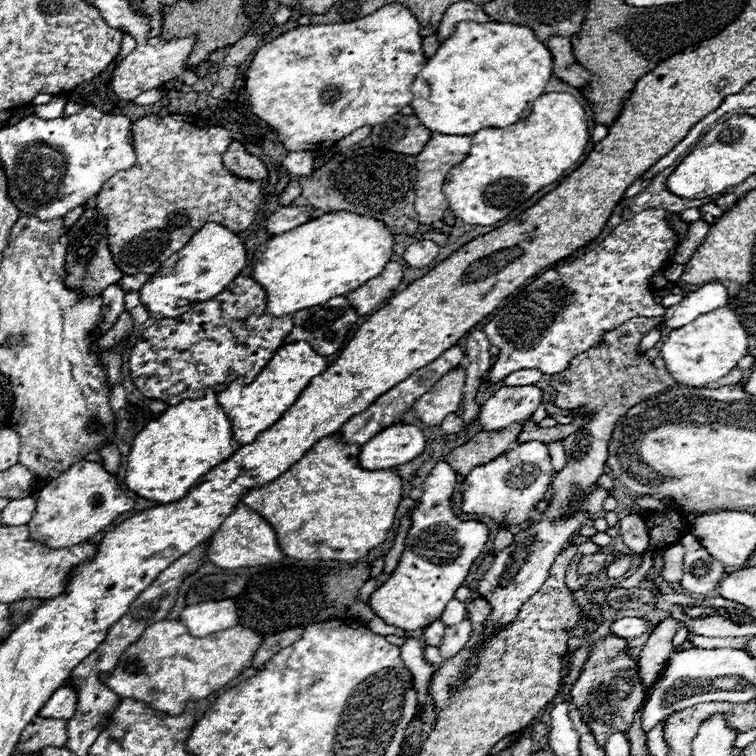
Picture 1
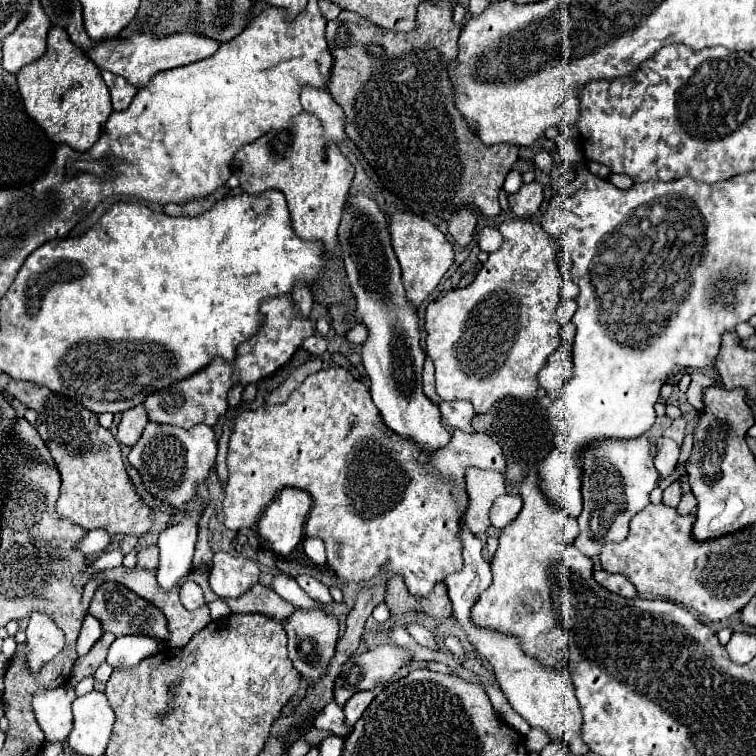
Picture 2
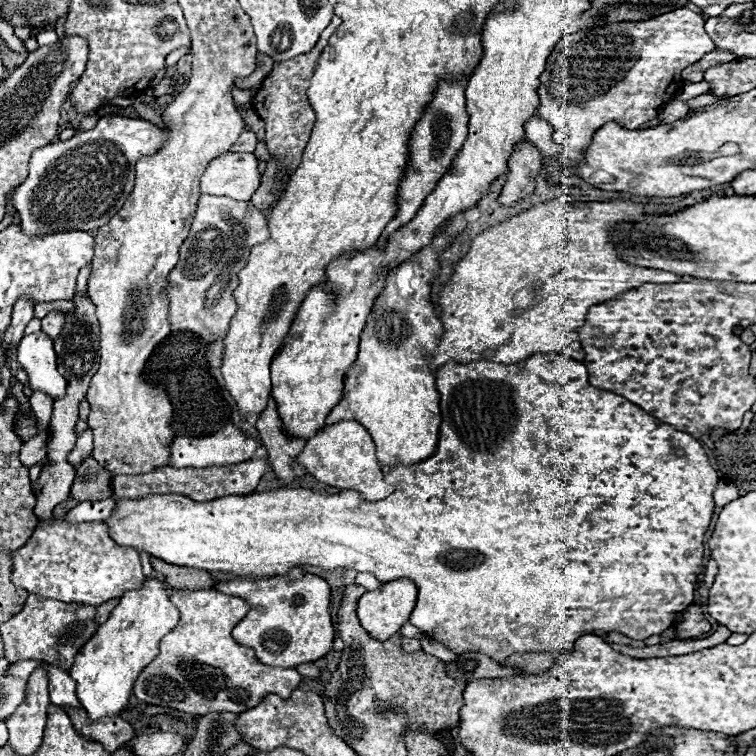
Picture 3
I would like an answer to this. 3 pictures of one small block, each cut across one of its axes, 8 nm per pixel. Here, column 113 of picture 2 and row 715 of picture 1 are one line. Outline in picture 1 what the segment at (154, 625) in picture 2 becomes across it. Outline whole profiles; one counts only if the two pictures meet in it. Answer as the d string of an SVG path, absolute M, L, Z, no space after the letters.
M608 634L600 640L596 640L590 648L588 660L582 666L582 674L572 686L570 702L578 706L582 712L582 720L592 730L600 746L606 744L608 736L616 730L628 730L634 720L634 710L640 708L644 698L642 680L638 674L638 662L636 658L626 654L626 638Z

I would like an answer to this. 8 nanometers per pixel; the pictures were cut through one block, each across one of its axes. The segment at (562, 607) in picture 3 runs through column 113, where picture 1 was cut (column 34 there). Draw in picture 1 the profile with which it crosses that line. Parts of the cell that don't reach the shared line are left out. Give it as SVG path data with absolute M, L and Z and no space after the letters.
M78 462L62 472L58 478L50 480L36 494L36 512L28 522L34 540L50 548L70 548L86 542L106 526L114 522L124 512L134 508L134 500L122 494L120 484L114 474L106 472L100 462Z

